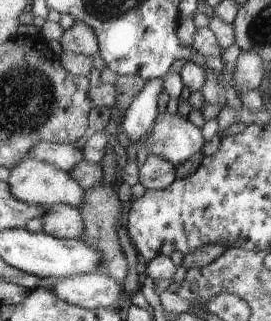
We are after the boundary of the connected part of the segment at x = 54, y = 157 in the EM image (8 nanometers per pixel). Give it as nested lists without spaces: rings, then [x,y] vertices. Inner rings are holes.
[[[37,142],[26,155],[28,158],[54,165],[56,168],[68,172],[82,159],[82,151],[71,144],[51,142]]]

